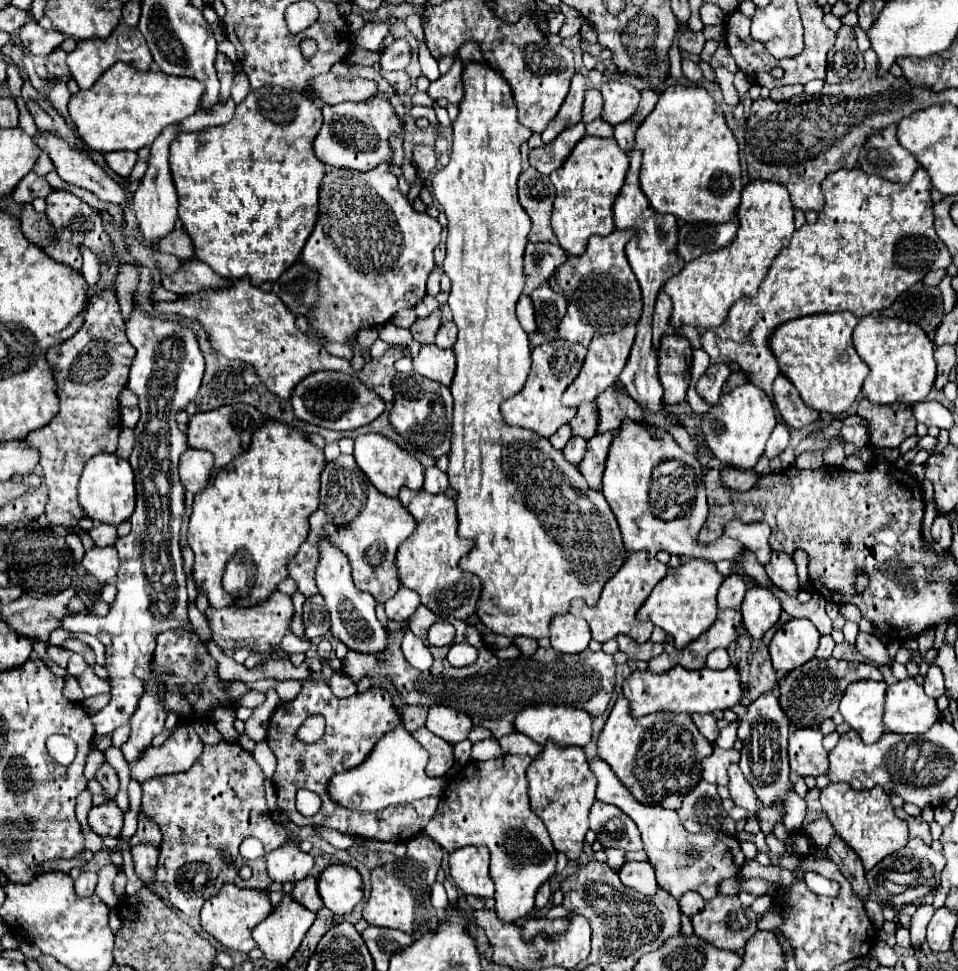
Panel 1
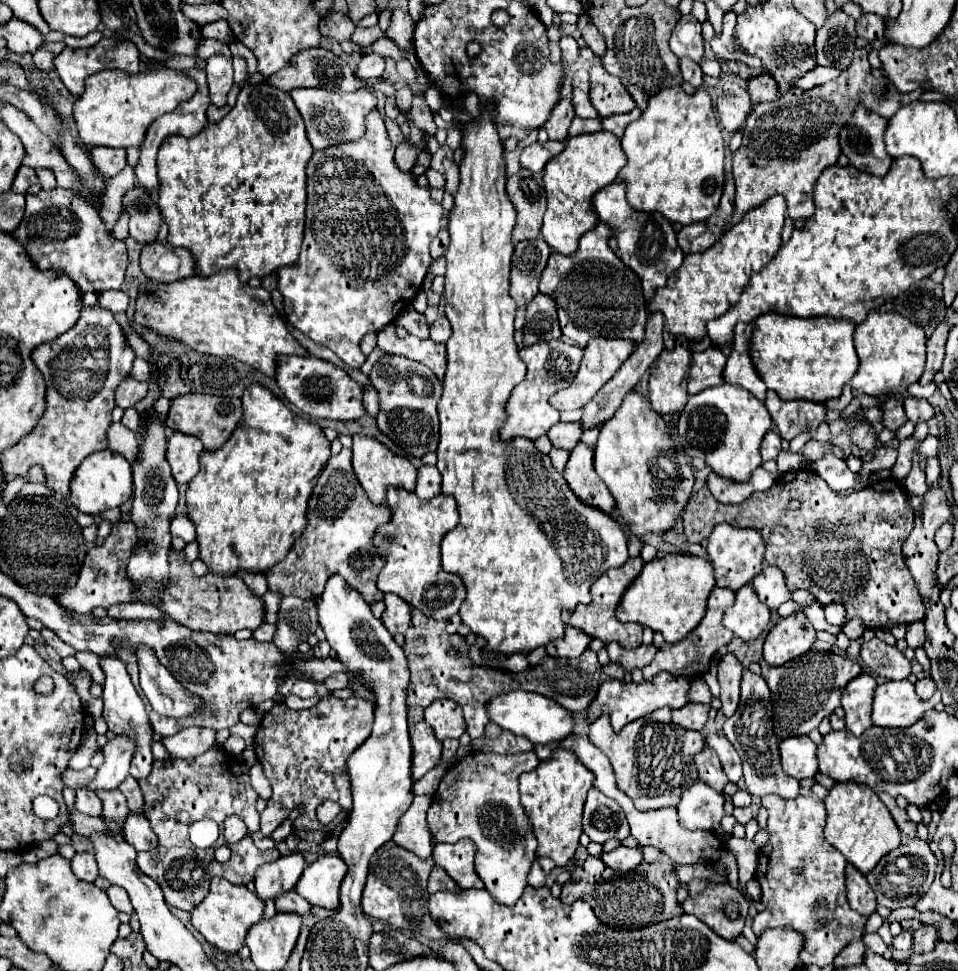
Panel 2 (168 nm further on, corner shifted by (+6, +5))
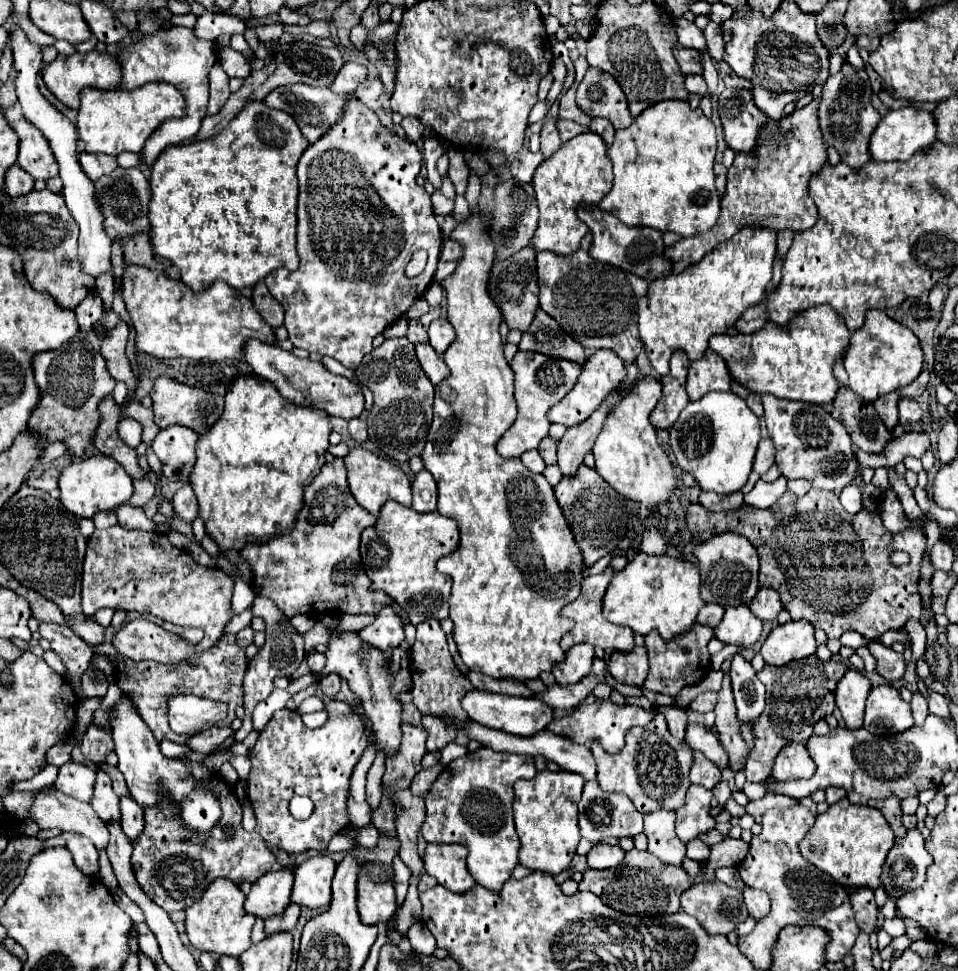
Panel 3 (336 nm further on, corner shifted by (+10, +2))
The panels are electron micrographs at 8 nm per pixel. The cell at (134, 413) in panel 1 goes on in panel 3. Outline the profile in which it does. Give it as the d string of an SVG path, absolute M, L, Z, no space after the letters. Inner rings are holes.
M122 418L122 420L118 422L118 434L120 434L120 438L122 438L124 444L136 448L136 446L140 444L142 426L140 426L136 420L132 420L132 418Z

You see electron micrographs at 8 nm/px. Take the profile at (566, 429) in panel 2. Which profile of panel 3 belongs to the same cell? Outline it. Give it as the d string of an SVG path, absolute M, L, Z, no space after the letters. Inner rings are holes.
M546 436L546 438L540 442L538 452L540 452L540 456L544 458L546 466L556 464L556 446L558 446L558 442L556 442L554 438L550 438L550 436Z

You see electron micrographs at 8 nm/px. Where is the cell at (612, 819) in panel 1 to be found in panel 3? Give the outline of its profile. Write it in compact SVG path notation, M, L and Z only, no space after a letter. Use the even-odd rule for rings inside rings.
M586 782L582 800L578 804L580 816L580 834L582 838L598 844L604 838L624 838L624 836L636 836L642 832L642 814L634 808L634 804L624 796L624 794L610 794L600 790L598 782Z

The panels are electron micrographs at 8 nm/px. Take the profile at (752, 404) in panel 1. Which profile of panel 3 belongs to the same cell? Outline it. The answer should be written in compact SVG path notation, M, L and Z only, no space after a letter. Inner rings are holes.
M728 392L704 394L700 402L688 402L670 428L670 446L676 464L690 472L702 490L732 494L742 490L752 472L754 454L760 442L760 418L748 408L746 400Z

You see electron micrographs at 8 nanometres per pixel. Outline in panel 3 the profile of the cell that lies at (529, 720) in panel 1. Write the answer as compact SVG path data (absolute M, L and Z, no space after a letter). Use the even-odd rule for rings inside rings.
M470 690L462 698L462 708L468 712L468 716L492 730L502 730L516 736L534 736L540 730L546 730L548 724L554 720L554 710L548 708L544 702L536 698L522 698L522 696L504 696L484 690Z

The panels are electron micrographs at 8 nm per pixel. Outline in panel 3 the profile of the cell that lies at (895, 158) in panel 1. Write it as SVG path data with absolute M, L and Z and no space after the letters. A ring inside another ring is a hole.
M844 62L840 72L836 76L830 76L824 84L822 92L822 104L818 110L820 116L820 128L824 134L824 140L838 150L842 156L842 162L850 168L860 168L872 160L870 156L870 136L876 130L880 122L878 110L870 104L870 80L866 70L858 70L852 64Z

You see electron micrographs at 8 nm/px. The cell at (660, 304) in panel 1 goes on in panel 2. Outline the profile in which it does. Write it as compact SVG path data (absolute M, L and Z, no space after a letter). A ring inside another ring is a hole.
M660 313L650 315L648 323L646 323L646 337L642 343L638 343L632 351L632 355L628 357L628 361L624 363L624 367L620 367L620 371L596 393L596 397L582 409L582 419L580 419L580 427L582 431L588 431L592 427L602 427L614 413L616 409L622 405L626 393L630 389L636 387L636 383L646 375L646 371L652 367L652 363L660 357L660 353L664 351L664 341L662 341L662 327L664 327L664 317Z

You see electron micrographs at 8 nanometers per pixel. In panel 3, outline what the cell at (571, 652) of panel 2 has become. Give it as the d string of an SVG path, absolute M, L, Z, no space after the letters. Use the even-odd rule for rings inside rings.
M588 644L572 646L566 652L564 662L560 662L560 666L556 666L556 670L552 670L556 682L558 684L576 684L580 678L584 678L590 672L592 658L594 658L592 646L588 646Z

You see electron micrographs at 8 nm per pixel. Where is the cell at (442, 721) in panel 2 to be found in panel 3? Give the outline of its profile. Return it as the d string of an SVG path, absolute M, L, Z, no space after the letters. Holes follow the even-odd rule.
M422 716L422 726L428 732L428 742L426 748L432 750L442 750L446 744L450 744L456 736L456 726L444 726L440 722L440 716Z

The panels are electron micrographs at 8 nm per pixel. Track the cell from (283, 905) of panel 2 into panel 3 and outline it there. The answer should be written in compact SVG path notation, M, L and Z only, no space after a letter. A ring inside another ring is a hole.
M288 904L284 914L276 914L272 918L266 918L266 934L274 934L274 932L282 932L282 930L292 930L296 926L300 918L300 906L296 904Z

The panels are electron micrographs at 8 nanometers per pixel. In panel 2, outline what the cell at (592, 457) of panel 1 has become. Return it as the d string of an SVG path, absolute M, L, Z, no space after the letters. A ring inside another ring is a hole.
M582 441L572 449L570 459L564 469L564 479L572 493L590 507L598 511L606 511L608 515L614 513L614 497L610 495L608 487L598 479L594 471L594 449L584 445Z

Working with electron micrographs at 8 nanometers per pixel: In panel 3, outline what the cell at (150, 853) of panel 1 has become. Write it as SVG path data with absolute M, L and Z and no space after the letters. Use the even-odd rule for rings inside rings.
M130 796L120 798L120 824L124 834L134 840L136 836L142 834L144 830L144 810L142 806L136 806L136 802L132 802Z

